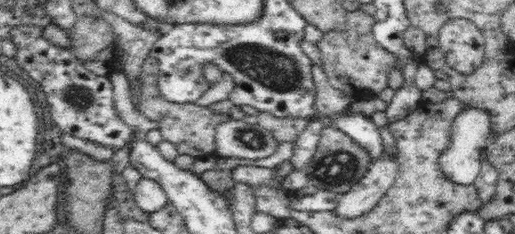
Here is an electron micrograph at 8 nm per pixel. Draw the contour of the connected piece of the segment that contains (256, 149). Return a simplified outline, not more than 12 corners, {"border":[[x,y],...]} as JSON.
{"border":[[231,118],[216,126],[215,154],[260,160],[279,142]]}

